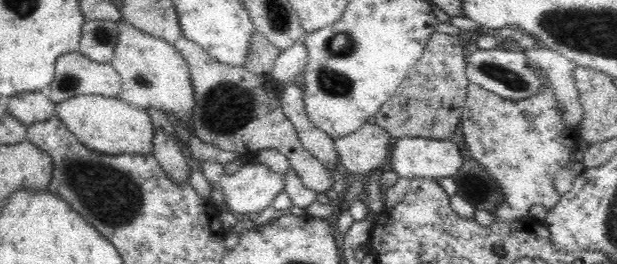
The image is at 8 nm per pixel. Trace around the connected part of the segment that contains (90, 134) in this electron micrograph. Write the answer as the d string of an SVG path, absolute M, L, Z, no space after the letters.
M84 94L64 100L55 106L56 115L88 150L105 155L143 155L153 152L155 127L146 109L117 97Z

